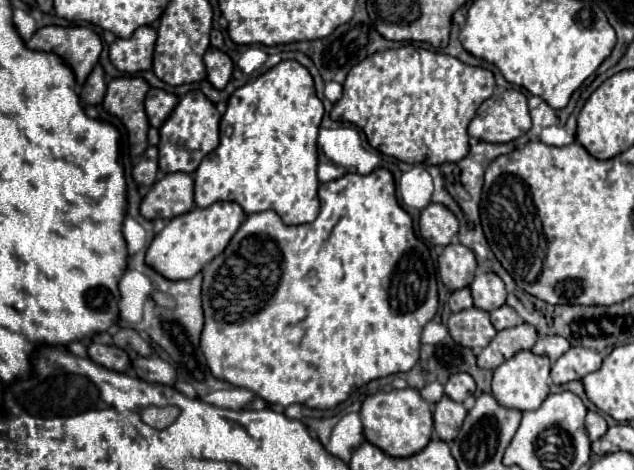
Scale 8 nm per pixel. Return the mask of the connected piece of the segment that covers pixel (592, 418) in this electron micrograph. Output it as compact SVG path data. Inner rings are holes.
M588 411L588 415L586 415L586 431L588 431L590 441L598 441L606 433L606 429L608 427L606 427L606 421L602 419L602 415Z

